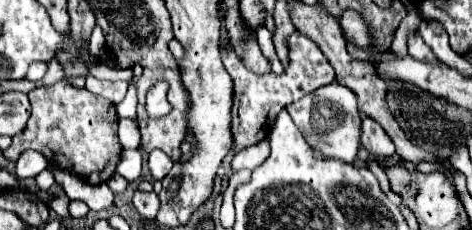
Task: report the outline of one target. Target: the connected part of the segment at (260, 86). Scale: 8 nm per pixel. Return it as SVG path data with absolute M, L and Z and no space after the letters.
M225 28L221 29L221 59L225 70L229 72L229 76L233 78L233 84L235 84L233 110L231 110L231 134L233 134L233 146L235 146L237 152L265 140L267 134L271 132L273 124L275 124L277 114L287 104L297 102L305 94L311 94L317 88L327 86L335 80L333 66L327 62L327 58L323 56L323 52L319 50L319 46L313 40L309 40L307 36L303 36L301 32L295 30L287 38L287 46L289 46L289 68L285 68L283 74L273 74L273 72L255 74L255 72L249 72L249 68L235 54L227 30Z

